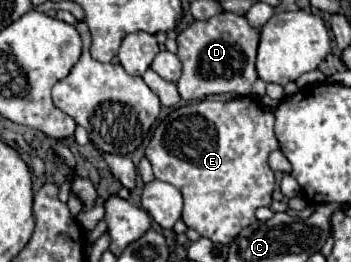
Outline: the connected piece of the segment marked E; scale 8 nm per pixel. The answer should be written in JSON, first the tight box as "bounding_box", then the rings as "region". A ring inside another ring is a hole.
{"bounding_box":[145,96,279,244],"region":[[[251,96],[235,98],[229,102],[191,102],[181,108],[175,108],[167,118],[159,122],[145,150],[145,156],[153,166],[155,178],[173,184],[183,194],[183,222],[187,224],[187,228],[197,230],[201,236],[213,242],[229,244],[243,228],[251,226],[257,220],[257,208],[271,204],[275,176],[267,164],[267,156],[269,152],[279,148],[279,142],[273,132],[273,122],[273,112],[263,110],[259,102]]]}

